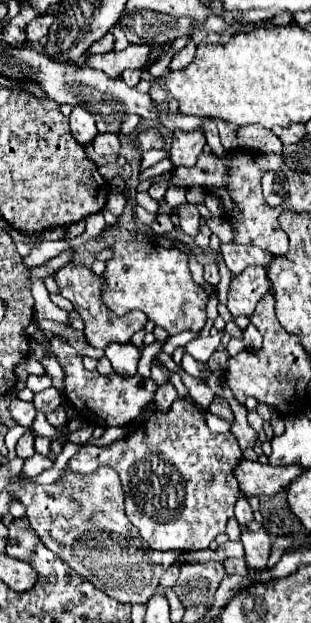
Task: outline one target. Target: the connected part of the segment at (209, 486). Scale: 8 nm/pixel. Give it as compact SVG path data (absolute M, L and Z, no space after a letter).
M177 399L169 411L165 413L155 411L155 415L151 415L129 437L113 441L109 447L83 445L69 459L63 473L91 475L103 465L115 469L115 473L121 479L123 491L125 491L125 515L139 529L141 537L149 543L151 549L199 551L199 549L207 549L209 543L219 533L225 531L227 519L233 517L233 507L237 501L239 485L231 469L239 457L241 457L241 449L231 431L213 433L205 423L205 415L197 407L193 407L185 399Z

